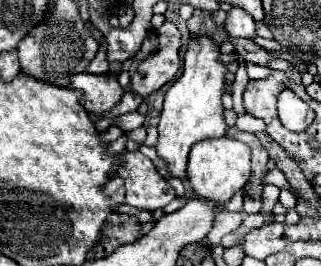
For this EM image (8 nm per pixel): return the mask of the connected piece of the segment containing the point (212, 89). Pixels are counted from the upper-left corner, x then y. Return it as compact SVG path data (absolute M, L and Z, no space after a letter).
M210 38L190 40L188 50L184 54L182 78L178 78L166 92L164 108L158 122L158 142L154 148L156 148L156 154L164 160L170 176L176 176L176 178L186 176L188 152L196 142L206 138L220 138L226 134L228 126L222 116L226 66L218 62L218 56L220 56L220 50Z

